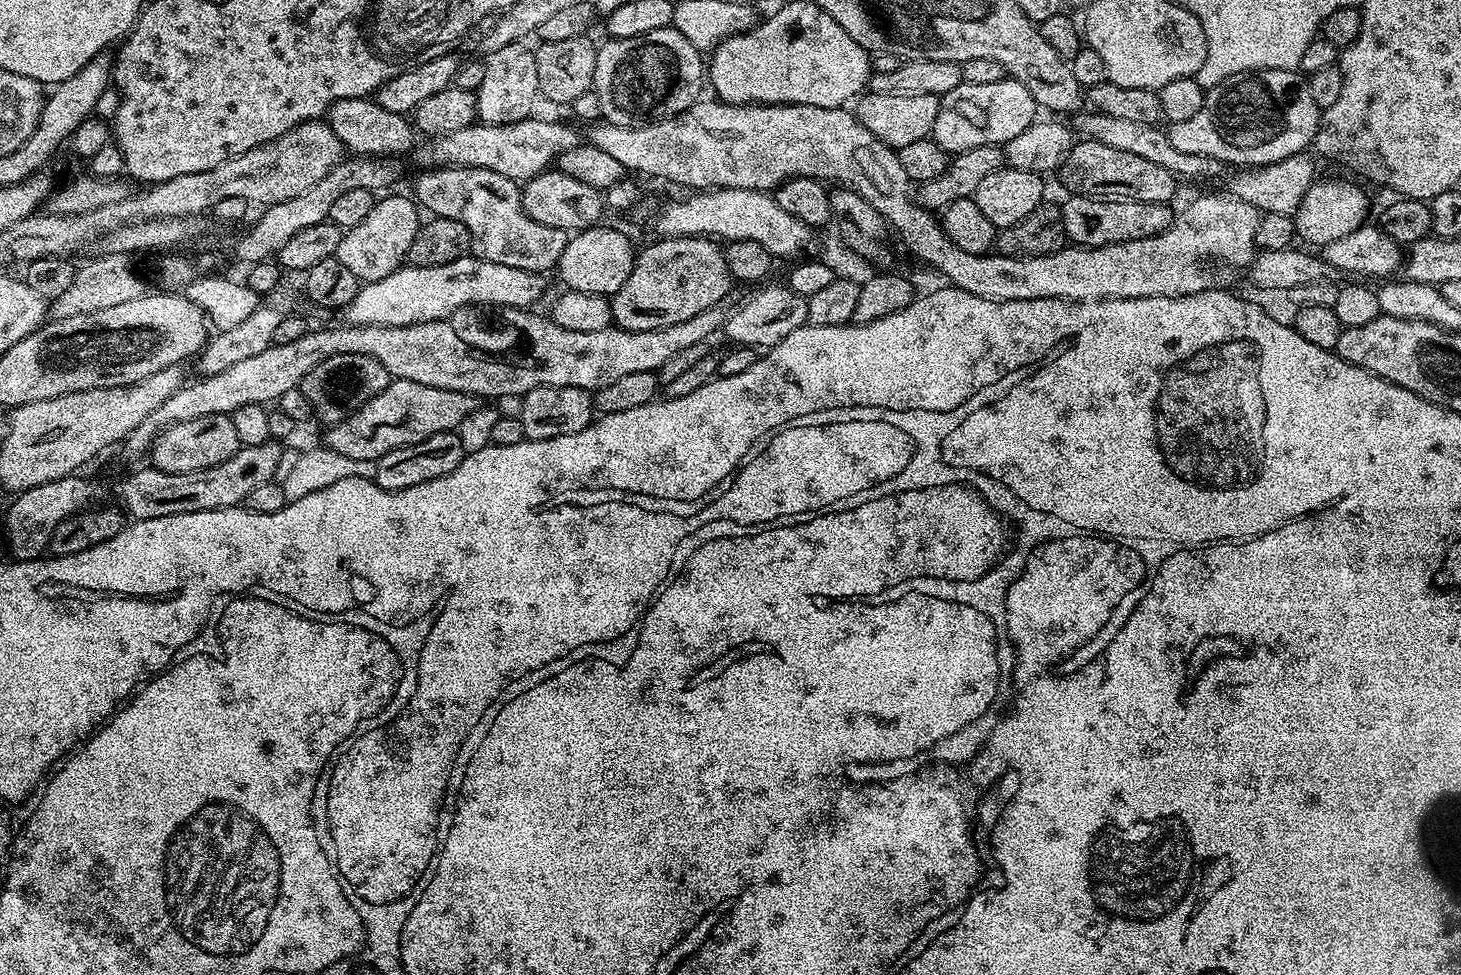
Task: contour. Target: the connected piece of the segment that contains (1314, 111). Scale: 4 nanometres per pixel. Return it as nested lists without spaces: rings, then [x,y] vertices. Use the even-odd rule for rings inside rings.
[[[1262,68],[1259,72],[1234,74],[1218,86],[1207,89],[1202,110],[1198,110],[1194,118],[1168,124],[1166,131],[1170,143],[1185,154],[1202,154],[1206,158],[1219,160],[1224,166],[1263,166],[1296,156],[1300,152],[1308,152],[1316,138],[1321,111],[1314,102],[1314,94],[1310,94],[1307,79],[1299,71]]]

